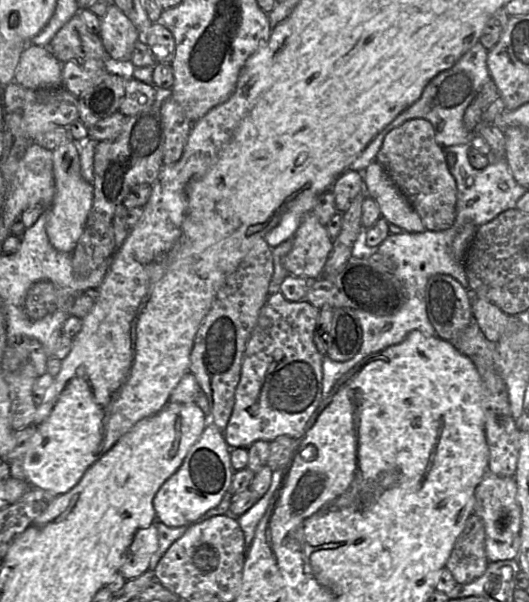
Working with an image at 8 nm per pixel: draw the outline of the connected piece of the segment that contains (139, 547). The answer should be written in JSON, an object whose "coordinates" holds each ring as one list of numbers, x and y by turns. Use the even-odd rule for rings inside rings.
{"coordinates":[[154,524,139,529,127,549,119,572,126,580,141,576,149,569,152,555,158,549,158,531]]}

